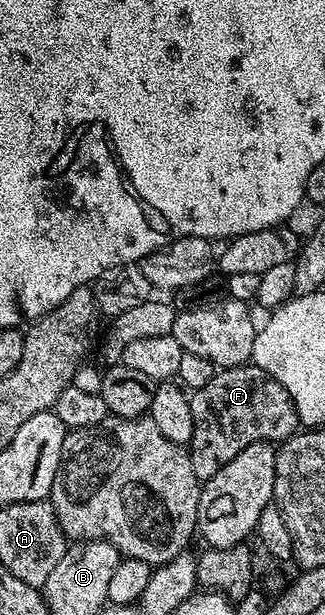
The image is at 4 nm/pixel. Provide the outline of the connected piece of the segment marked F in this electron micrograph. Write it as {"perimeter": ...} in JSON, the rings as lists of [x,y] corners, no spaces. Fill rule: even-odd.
{"perimeter":[[[254,364],[217,369],[213,378],[200,390],[195,391],[191,395],[191,399],[194,436],[190,443],[190,453],[194,476],[202,484],[209,482],[221,468],[230,464],[230,460],[234,460],[234,456],[238,456],[238,452],[242,452],[242,448],[255,442],[283,444],[297,433],[298,427],[301,425],[298,412],[286,392],[286,388],[278,380],[271,378],[265,370]]]}

